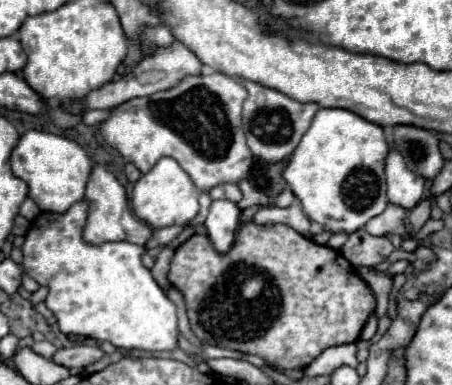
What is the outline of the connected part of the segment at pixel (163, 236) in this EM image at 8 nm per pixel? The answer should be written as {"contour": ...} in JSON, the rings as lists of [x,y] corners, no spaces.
{"contour":[[[170,226],[170,228],[154,230],[154,234],[150,236],[150,242],[146,242],[144,248],[150,250],[150,248],[154,248],[154,246],[166,246],[166,244],[172,242],[180,232],[182,232],[182,226]]]}

